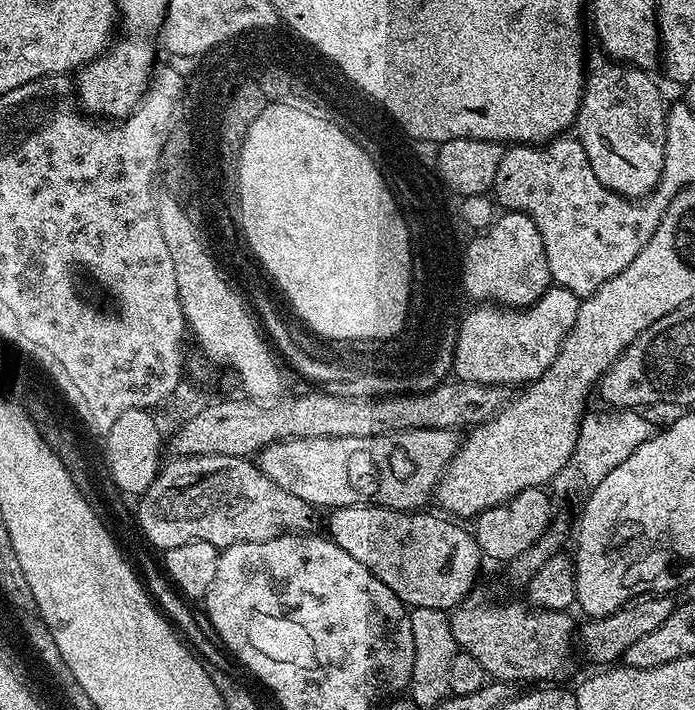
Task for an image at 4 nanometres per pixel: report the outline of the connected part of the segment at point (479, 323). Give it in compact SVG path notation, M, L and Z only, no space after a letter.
M559 286L549 287L542 294L540 300L536 300L528 308L506 308L503 306L476 306L473 312L464 316L464 321L459 321L456 329L456 349L453 350L452 372L455 379L474 382L475 384L520 384L527 386L533 380L546 374L558 358L562 342L566 334L574 326L578 318L581 297L576 296L570 290Z

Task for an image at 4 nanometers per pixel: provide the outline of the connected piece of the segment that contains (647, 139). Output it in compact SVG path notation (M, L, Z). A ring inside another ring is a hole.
M603 54L589 55L586 60L584 97L576 112L575 135L590 158L594 178L602 182L611 192L639 202L651 194L660 184L664 159L666 158L666 130L668 129L668 108L660 88L651 80L643 68L633 68L627 62L617 62Z

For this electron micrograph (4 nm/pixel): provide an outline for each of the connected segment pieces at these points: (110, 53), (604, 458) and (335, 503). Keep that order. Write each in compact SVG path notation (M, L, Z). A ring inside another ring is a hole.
M136 36L118 40L105 51L103 56L97 56L95 60L79 69L74 76L74 92L83 111L93 117L107 118L112 122L129 116L140 105L140 99L150 87L150 77L154 72L152 59L157 52L154 44L152 49L150 41L139 40Z
M604 410L608 412L589 411L580 422L580 437L576 443L570 462L559 472L554 481L555 495L564 496L578 488L591 490L596 487L614 466L626 462L642 442L646 442L654 434L654 425L646 422L640 410Z
M411 428L368 438L279 440L260 449L258 467L282 490L290 490L316 510L379 504L410 512L423 509L433 499L440 475L458 447L456 436L451 428Z

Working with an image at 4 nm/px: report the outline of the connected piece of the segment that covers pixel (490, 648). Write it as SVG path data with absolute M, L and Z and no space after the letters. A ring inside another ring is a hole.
M477 586L456 605L455 608L451 609L450 612L450 621L452 625L453 638L456 640L457 645L463 651L474 654L474 658L478 658L478 662L482 666L482 670L487 674L493 681L496 682L513 682L512 680L540 680L536 682L560 682L560 679L567 674L568 671L572 668L572 644L574 648L574 637L578 632L577 621L572 621L572 612L565 610L559 612L558 610L546 610L545 608L540 608L539 610L530 610L527 603L512 600L509 604L495 604L492 601L492 596L488 592L483 592L483 587Z

